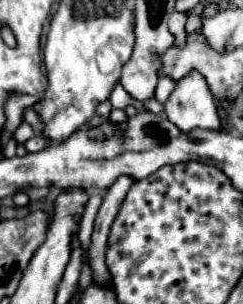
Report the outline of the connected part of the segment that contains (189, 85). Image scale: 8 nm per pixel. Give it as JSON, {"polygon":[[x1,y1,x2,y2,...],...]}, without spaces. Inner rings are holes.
{"polygon":[[189,72,183,80,177,80,173,94,165,102,165,114,183,132,193,128,219,130,221,126,213,94,199,72]]}

